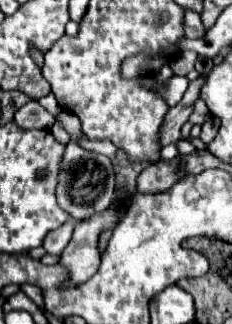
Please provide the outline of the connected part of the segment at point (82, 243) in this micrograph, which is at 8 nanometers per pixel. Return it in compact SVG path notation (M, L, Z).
M128 194L124 200L112 200L106 212L98 212L98 216L90 216L90 220L82 220L76 224L74 236L60 258L60 264L70 270L74 284L80 284L96 274L100 266L98 238L104 230L110 230L120 222L130 202L132 194Z

